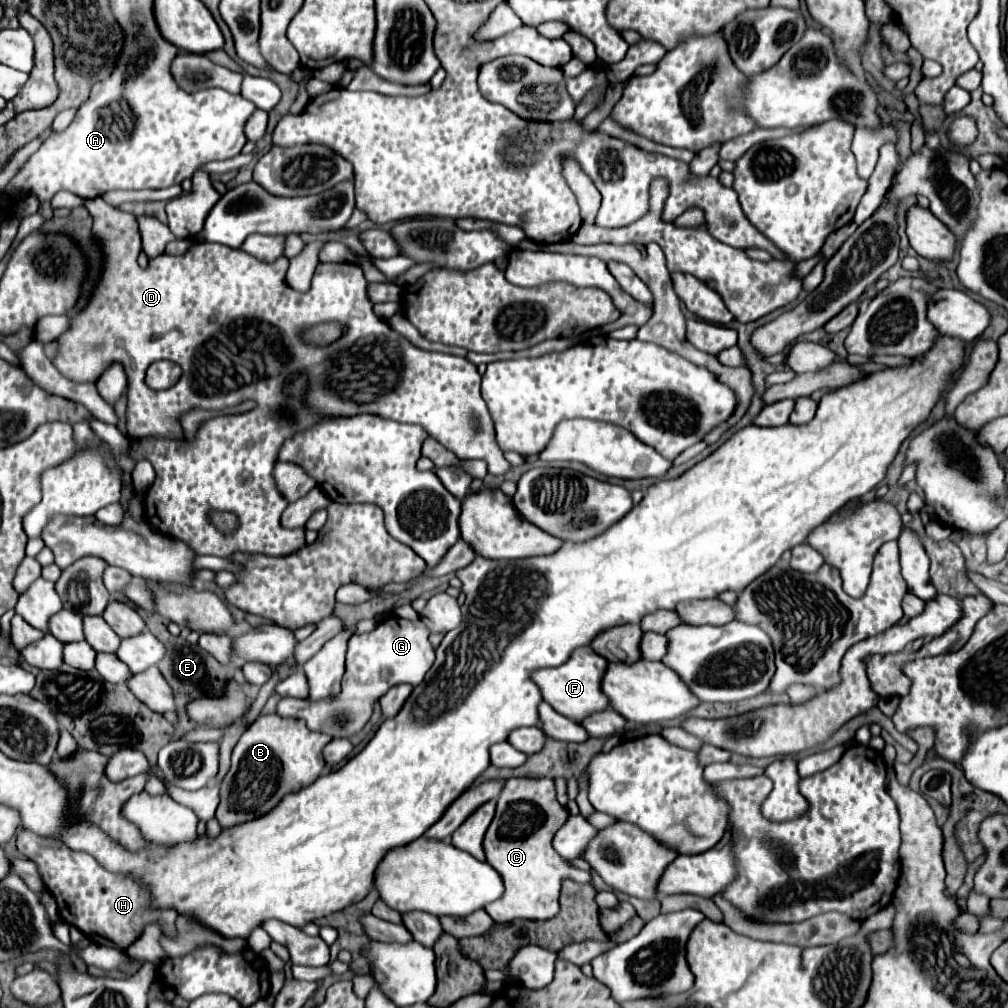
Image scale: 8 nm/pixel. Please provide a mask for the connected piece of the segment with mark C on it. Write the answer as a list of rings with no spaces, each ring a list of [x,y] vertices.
[[[510,777],[500,793],[496,815],[484,837],[486,861],[504,879],[504,895],[484,909],[494,923],[510,923],[514,919],[552,919],[558,913],[558,895],[564,879],[576,883],[592,883],[592,873],[574,867],[552,849],[552,837],[568,821],[568,809],[556,801],[554,779]]]

